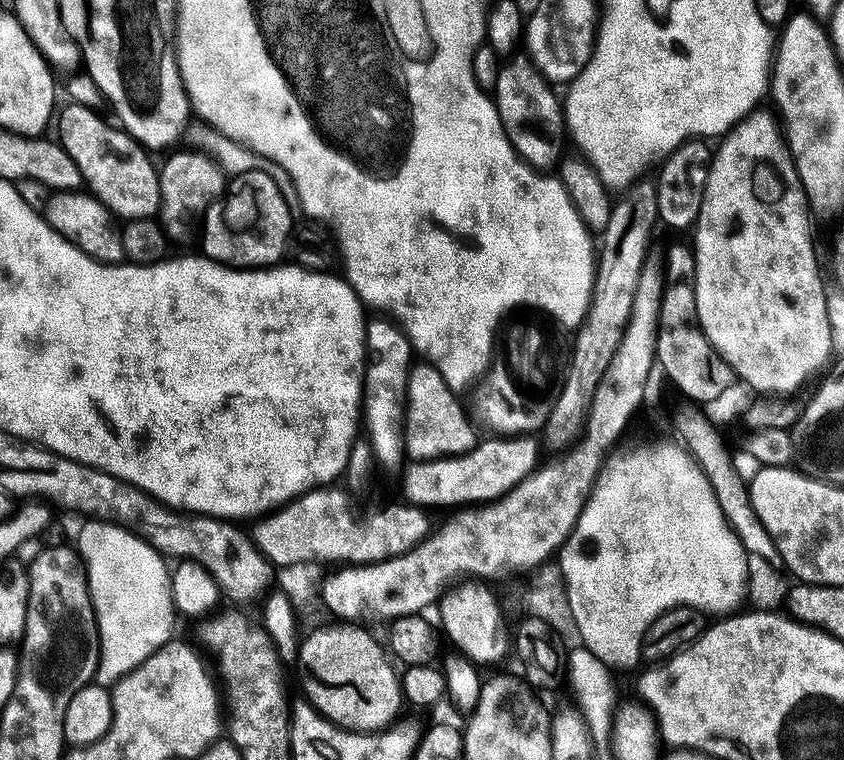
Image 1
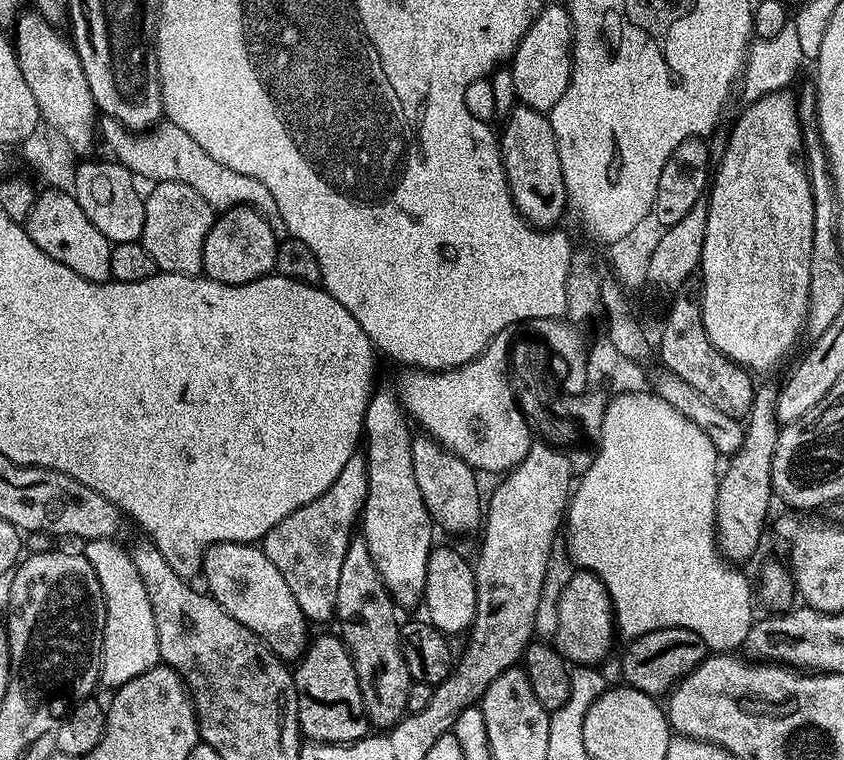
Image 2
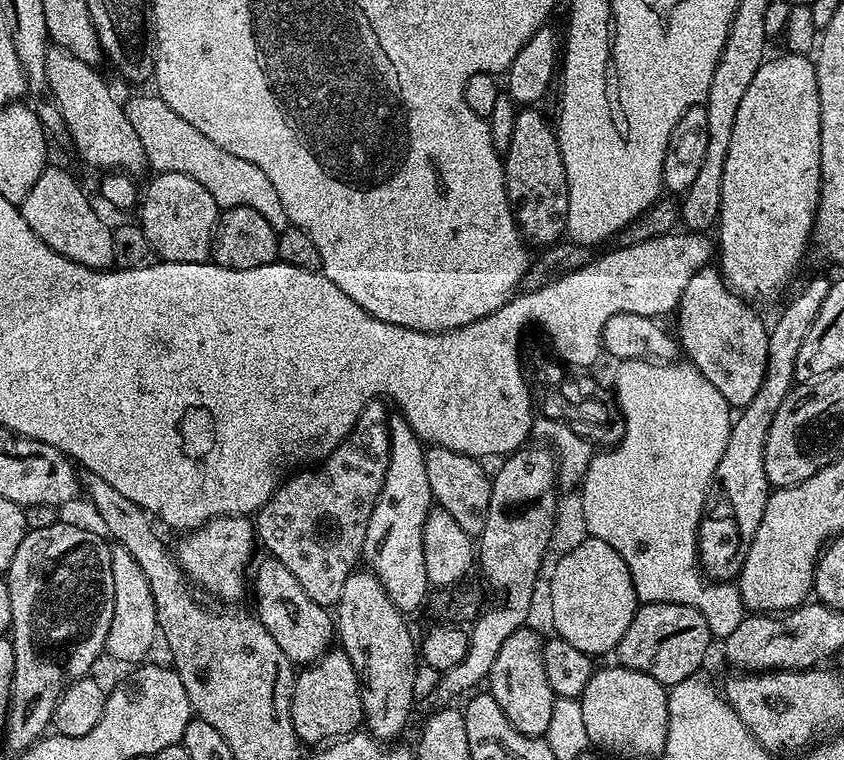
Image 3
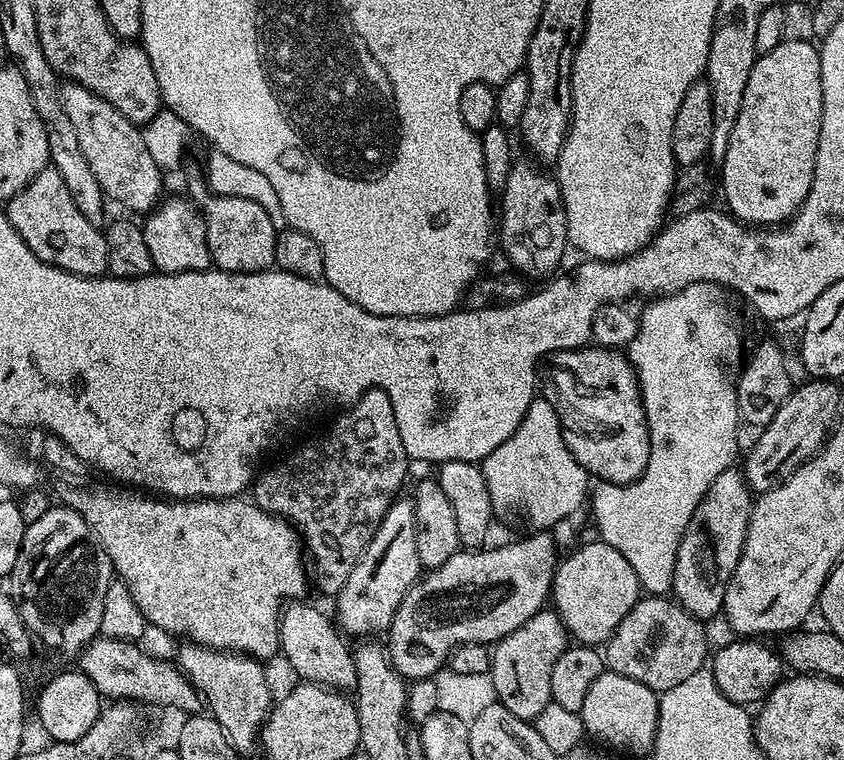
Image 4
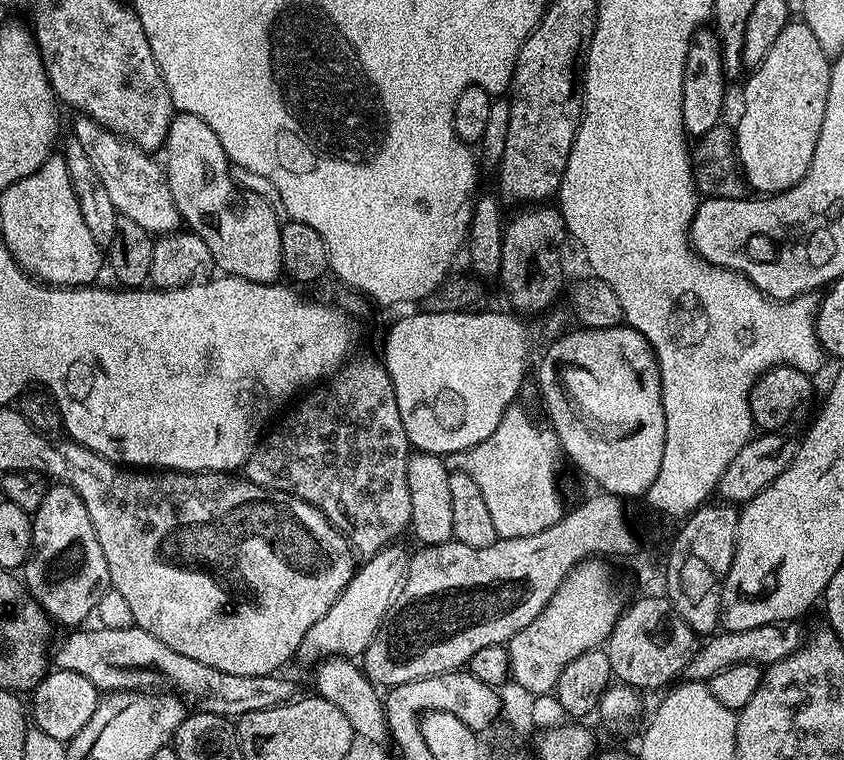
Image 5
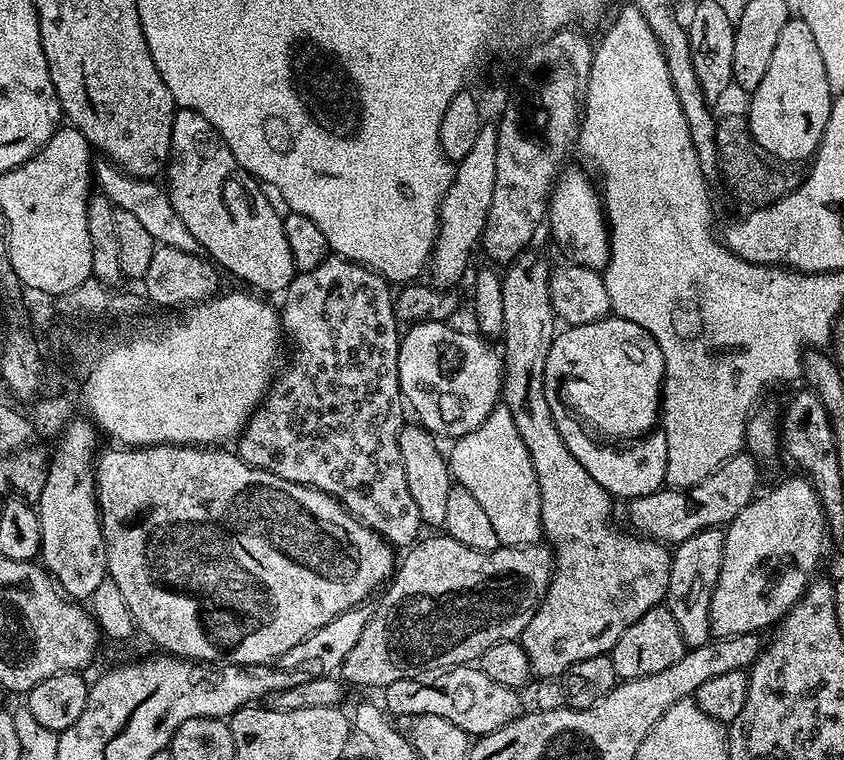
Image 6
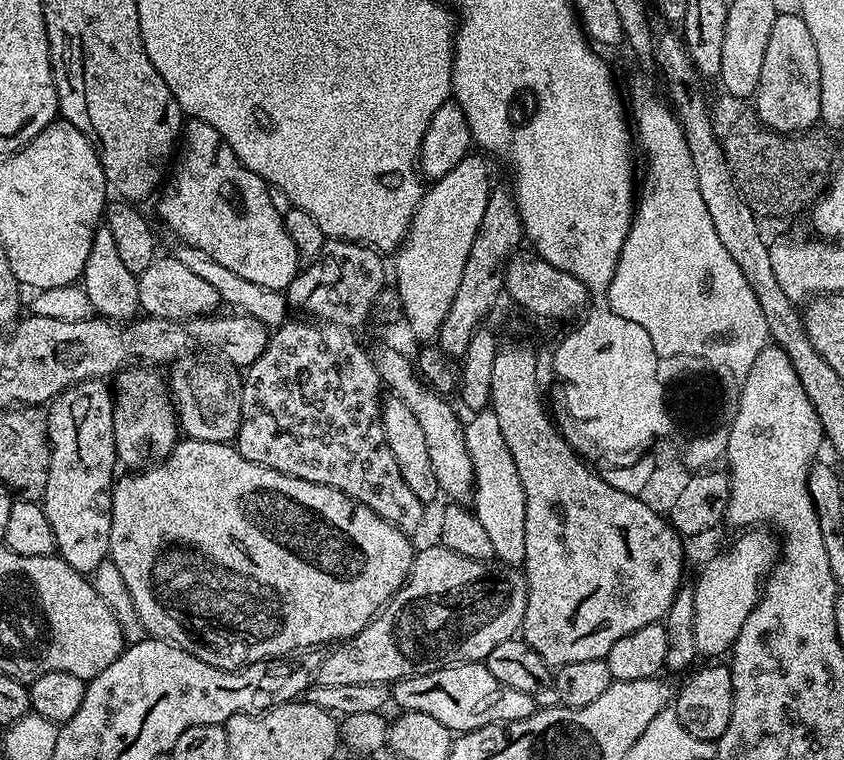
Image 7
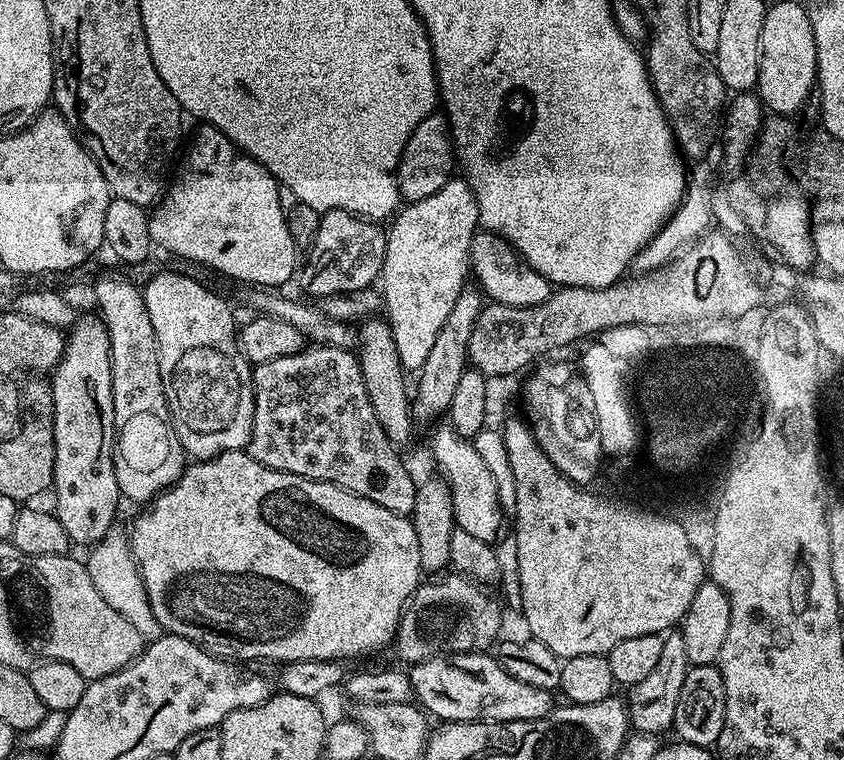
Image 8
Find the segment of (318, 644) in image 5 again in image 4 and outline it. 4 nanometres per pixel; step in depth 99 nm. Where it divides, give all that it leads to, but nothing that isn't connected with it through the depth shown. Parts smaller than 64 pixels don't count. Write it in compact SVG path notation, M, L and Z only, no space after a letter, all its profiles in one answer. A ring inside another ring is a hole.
M411 499L393 500L374 538L370 538L366 550L360 555L359 562L350 570L346 586L342 586L339 596L334 600L337 616L335 619L349 637L368 638L371 637L368 636L371 632L383 633L392 625L392 619L402 598L406 598L406 594L422 575L418 546L414 546L415 533L416 519Z

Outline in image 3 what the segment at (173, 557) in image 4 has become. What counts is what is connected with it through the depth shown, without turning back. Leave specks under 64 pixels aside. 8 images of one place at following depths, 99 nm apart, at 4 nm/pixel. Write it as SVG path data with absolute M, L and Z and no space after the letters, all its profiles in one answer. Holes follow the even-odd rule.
M219 516L180 538L174 544L174 555L193 585L201 584L210 595L228 600L224 602L236 602L232 600L244 592L244 567L253 563L252 540L254 544L254 524L249 517Z

